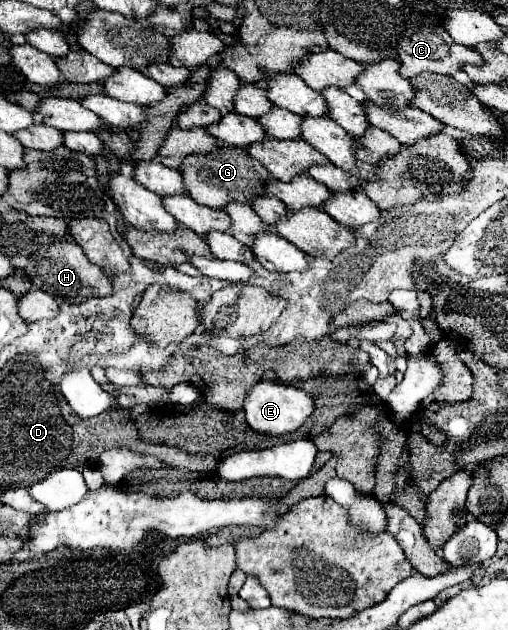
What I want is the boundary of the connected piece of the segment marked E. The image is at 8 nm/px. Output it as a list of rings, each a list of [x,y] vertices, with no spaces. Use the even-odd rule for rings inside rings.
[[[262,379],[248,391],[244,399],[244,411],[246,411],[246,421],[252,429],[268,435],[284,435],[296,431],[310,417],[310,413],[314,411],[314,401],[306,391],[294,385]]]

